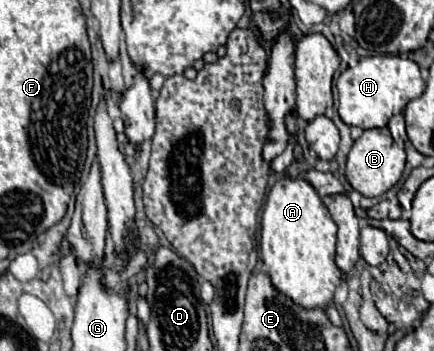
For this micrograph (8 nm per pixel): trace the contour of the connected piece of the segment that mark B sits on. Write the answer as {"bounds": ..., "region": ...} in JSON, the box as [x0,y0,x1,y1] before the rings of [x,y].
{"bounds":[346,128,406,198],"region":[[[388,128],[364,130],[364,134],[350,148],[348,164],[346,164],[346,180],[350,182],[350,186],[354,190],[358,190],[366,198],[382,196],[402,178],[404,164],[406,164],[406,152],[402,148],[398,148],[398,144],[392,140]]]}

